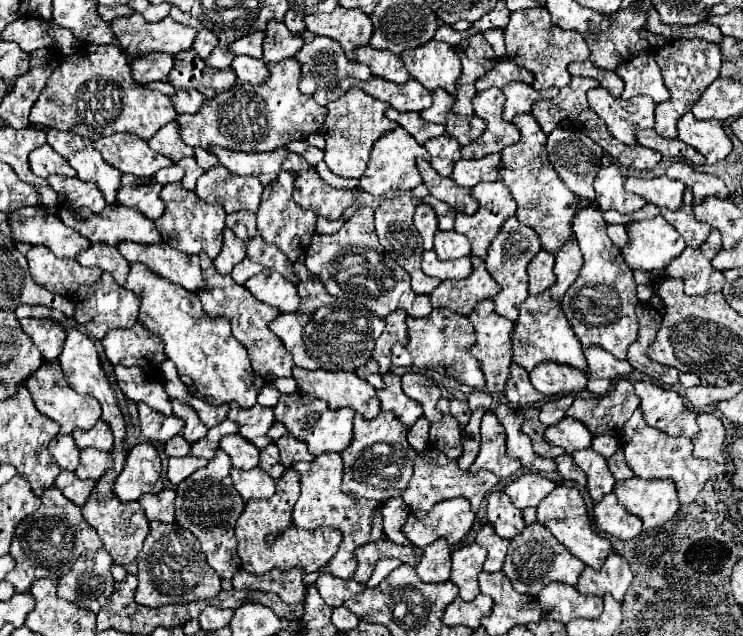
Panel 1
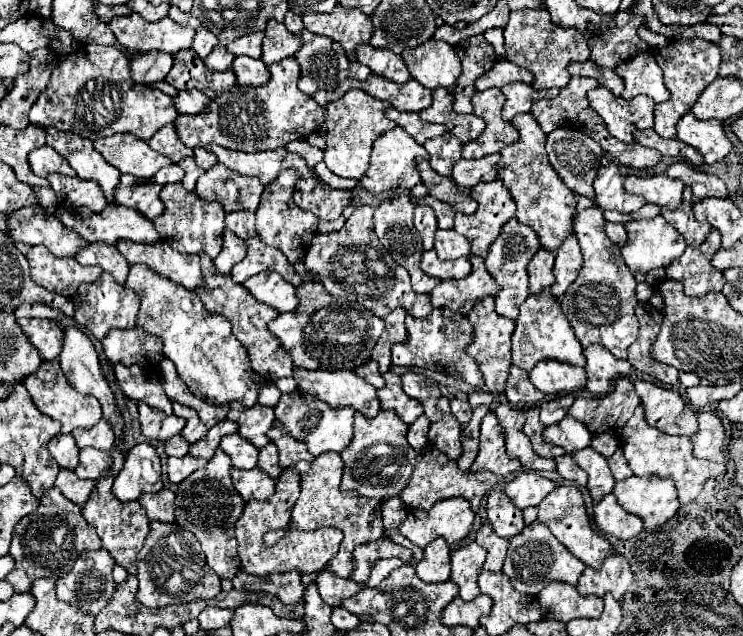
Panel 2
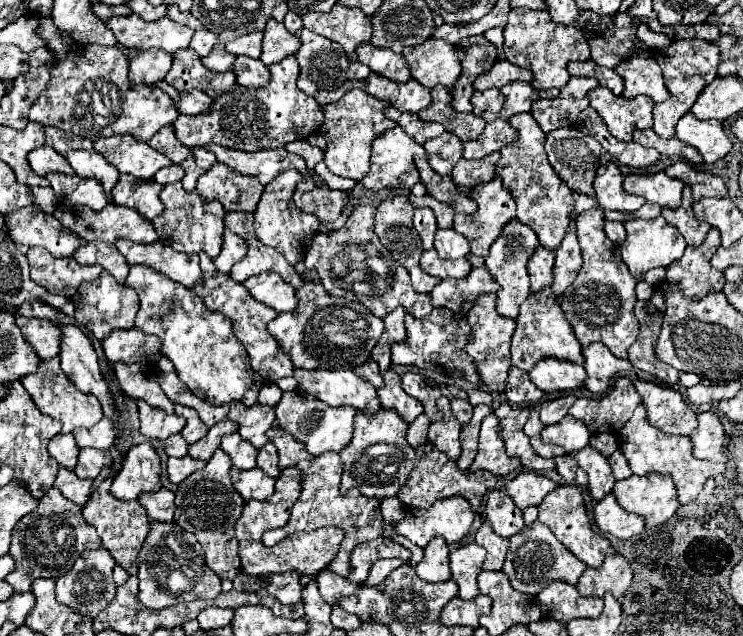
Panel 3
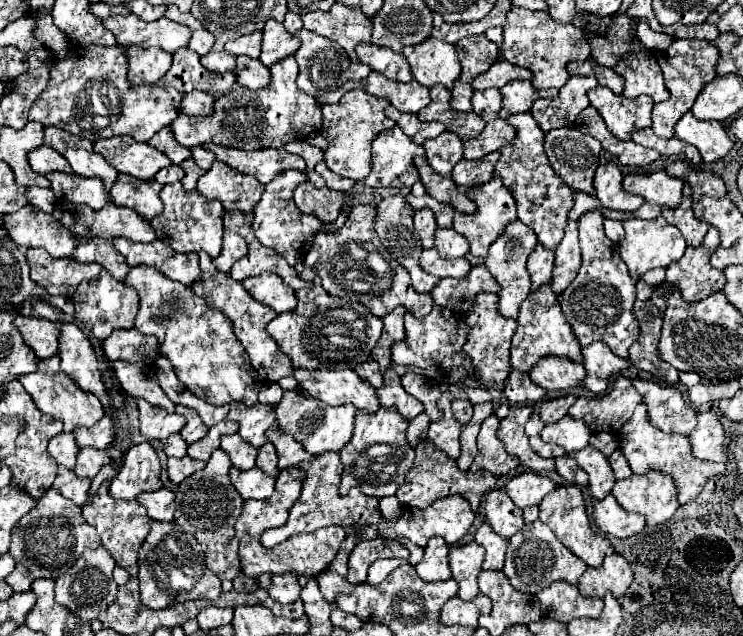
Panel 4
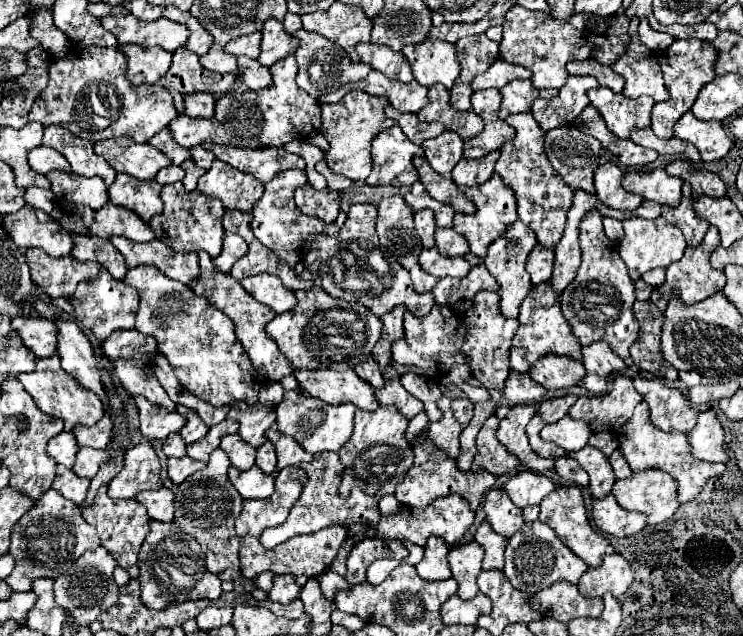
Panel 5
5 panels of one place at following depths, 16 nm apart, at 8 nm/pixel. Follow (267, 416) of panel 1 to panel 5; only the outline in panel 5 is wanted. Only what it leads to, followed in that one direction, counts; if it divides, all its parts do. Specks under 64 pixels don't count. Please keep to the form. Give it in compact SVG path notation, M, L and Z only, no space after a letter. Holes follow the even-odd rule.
M232 402L228 418L240 424L240 430L238 430L240 438L248 446L258 448L260 444L266 442L264 432L274 424L274 408L260 402L256 402L254 406L248 406L244 402Z

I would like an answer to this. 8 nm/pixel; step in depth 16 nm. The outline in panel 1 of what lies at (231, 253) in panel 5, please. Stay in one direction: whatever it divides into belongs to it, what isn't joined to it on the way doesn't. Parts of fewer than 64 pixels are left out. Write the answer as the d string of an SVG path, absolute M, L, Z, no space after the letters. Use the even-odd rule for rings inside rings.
M228 228L224 230L224 246L222 246L222 252L214 258L214 266L220 274L230 274L232 268L244 260L246 256L246 248L244 248L244 242L232 234Z

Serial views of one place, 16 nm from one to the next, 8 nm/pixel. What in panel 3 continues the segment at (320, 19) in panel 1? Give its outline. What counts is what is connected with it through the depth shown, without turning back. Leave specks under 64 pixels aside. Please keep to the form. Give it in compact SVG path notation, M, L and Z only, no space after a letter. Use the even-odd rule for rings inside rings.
M340 2L330 12L310 12L302 16L304 28L338 42L350 60L356 60L356 46L370 42L372 22L360 8L348 8Z

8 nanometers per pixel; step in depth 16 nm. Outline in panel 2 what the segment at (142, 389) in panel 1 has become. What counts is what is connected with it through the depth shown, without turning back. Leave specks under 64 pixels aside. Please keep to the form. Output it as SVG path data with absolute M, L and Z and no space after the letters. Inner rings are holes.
M114 364L116 380L122 388L122 392L132 400L144 400L148 406L158 408L166 414L172 414L172 402L160 388L160 382L146 372L146 368L132 364Z

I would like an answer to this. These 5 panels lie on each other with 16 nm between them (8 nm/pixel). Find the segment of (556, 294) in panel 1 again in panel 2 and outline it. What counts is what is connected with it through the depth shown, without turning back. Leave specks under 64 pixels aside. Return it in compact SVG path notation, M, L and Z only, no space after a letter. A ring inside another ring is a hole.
M572 226L570 234L566 236L566 240L562 242L562 246L556 252L556 264L554 264L556 280L550 286L554 298L560 298L566 292L566 288L576 280L580 268L582 268L582 254L580 254L580 246L578 246L576 232Z

